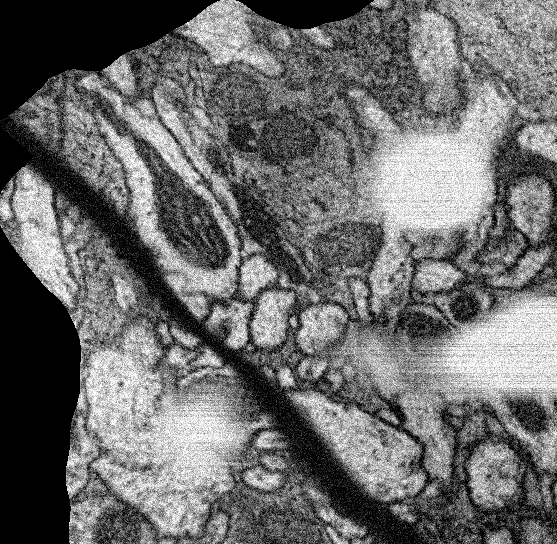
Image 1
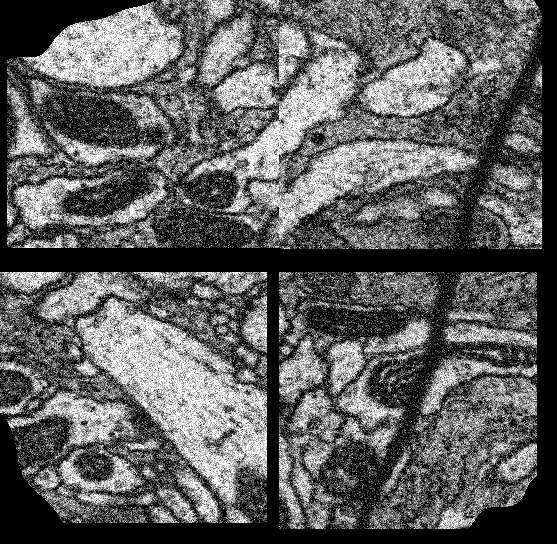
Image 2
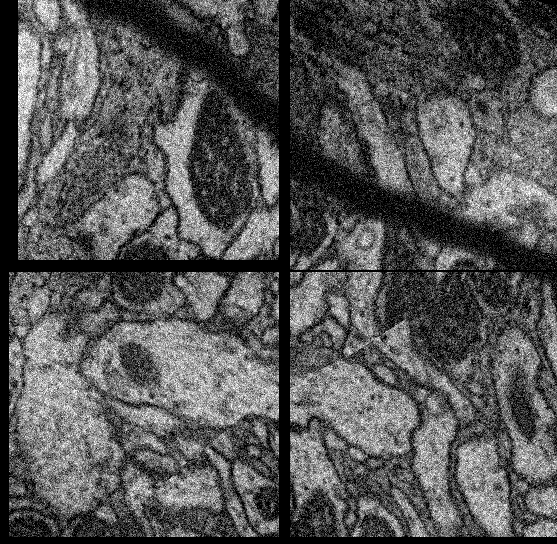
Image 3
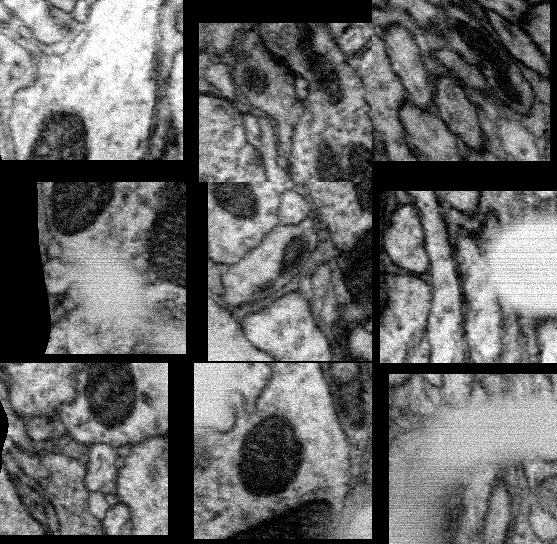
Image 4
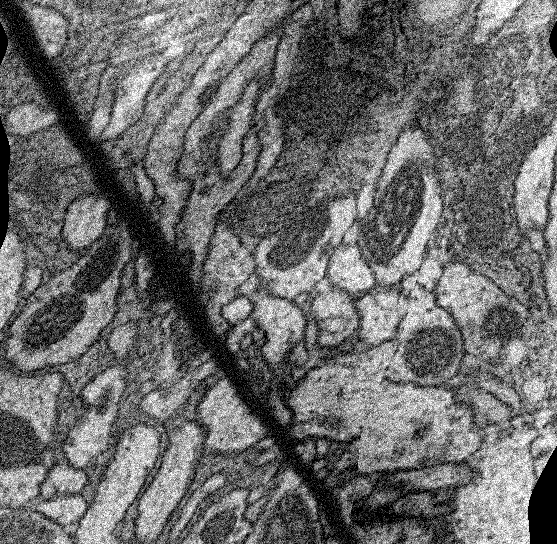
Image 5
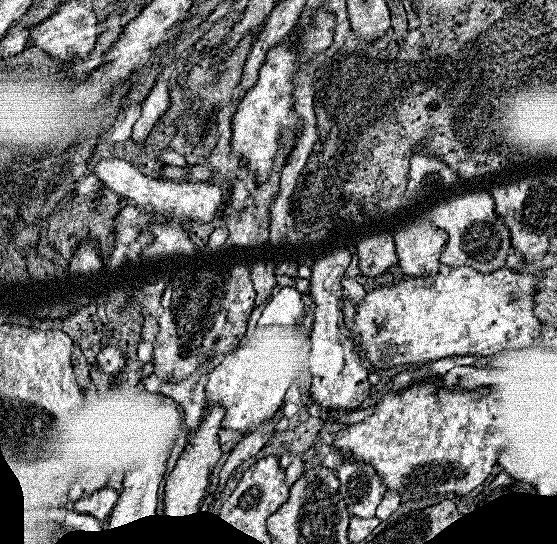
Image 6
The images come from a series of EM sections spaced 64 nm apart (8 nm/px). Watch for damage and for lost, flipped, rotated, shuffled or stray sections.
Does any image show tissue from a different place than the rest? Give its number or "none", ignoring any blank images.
4

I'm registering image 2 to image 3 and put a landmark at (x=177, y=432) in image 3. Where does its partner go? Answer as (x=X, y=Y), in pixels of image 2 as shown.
(x=196, y=496)

